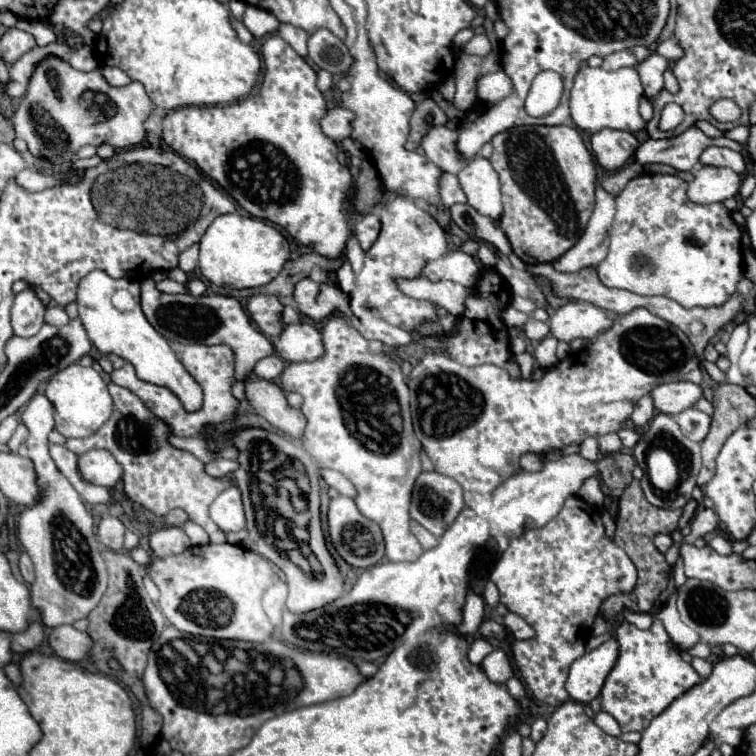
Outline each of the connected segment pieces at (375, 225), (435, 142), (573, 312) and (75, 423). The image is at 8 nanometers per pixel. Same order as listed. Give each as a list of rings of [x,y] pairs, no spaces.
[[[374,214],[364,216],[364,218],[354,226],[354,236],[358,238],[362,250],[368,250],[368,248],[376,242],[376,238],[378,238],[378,234],[380,234],[380,228],[382,228],[382,226],[380,226],[380,220],[378,220],[378,216],[374,216]]]
[[[426,116],[426,124],[430,128],[420,142],[424,154],[444,172],[456,174],[458,170],[462,170],[466,166],[466,160],[462,160],[456,152],[456,132],[446,126],[436,126],[432,116]]]
[[[570,300],[554,312],[548,326],[552,336],[562,342],[572,342],[576,338],[594,340],[600,332],[612,326],[612,318],[590,302]]]
[[[80,364],[66,366],[48,380],[44,394],[54,406],[56,430],[66,438],[86,438],[94,434],[112,414],[112,398],[104,380],[94,368],[84,368]]]

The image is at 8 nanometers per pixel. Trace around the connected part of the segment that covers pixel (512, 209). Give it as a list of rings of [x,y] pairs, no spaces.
[[[514,126],[492,138],[492,166],[500,176],[504,214],[500,228],[508,236],[512,250],[522,262],[544,264],[554,262],[566,254],[582,236],[590,214],[594,210],[594,188],[596,188],[596,164],[582,142],[582,136],[574,126]]]

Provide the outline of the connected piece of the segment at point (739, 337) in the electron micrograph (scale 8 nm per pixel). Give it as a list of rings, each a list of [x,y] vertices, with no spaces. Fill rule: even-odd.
[[[740,324],[740,326],[736,326],[734,328],[734,332],[730,334],[730,340],[728,340],[728,358],[730,358],[730,362],[736,362],[738,358],[740,358],[740,354],[742,354],[742,350],[744,350],[744,344],[746,344],[746,340],[748,340],[748,326],[746,324]]]

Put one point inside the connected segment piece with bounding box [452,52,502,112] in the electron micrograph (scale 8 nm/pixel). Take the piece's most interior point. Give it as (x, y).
(467, 68)

